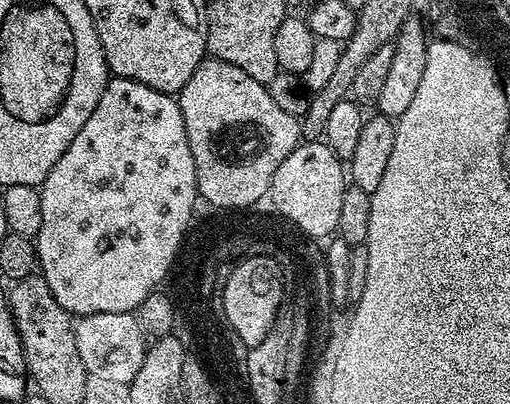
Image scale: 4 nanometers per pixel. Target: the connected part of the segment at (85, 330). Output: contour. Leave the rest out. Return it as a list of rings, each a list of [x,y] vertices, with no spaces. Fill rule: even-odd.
[[[100,312],[75,322],[74,334],[80,359],[87,374],[110,385],[129,386],[140,371],[148,348],[148,338],[134,313]]]

